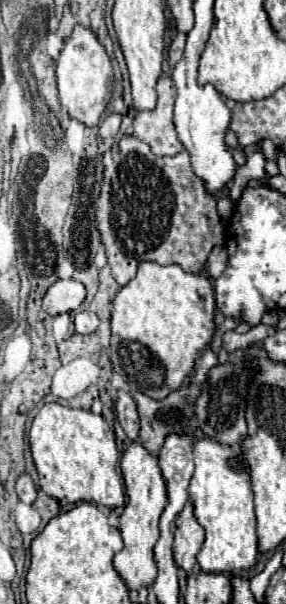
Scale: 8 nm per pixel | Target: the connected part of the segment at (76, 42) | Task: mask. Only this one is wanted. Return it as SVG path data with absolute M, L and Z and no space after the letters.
M78 25L74 27L72 35L64 41L64 49L56 63L56 79L58 79L58 97L60 103L68 109L68 115L78 119L86 127L96 127L110 101L114 75L104 47L98 43L96 35L90 29Z

